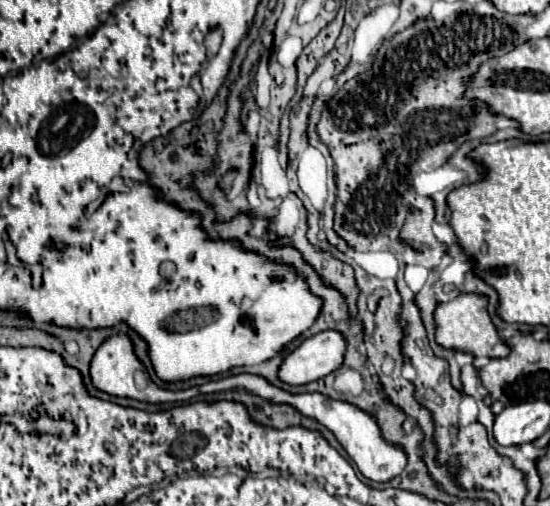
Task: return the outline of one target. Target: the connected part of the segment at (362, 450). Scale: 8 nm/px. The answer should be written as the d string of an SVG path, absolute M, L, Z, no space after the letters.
M239 373L235 377L235 383L239 387L245 387L249 389L251 393L257 393L261 395L263 399L269 399L269 401L277 401L277 403L289 403L289 405L295 405L299 409L299 413L307 415L307 417L313 417L317 419L319 423L323 423L327 429L331 429L335 433L335 437L339 439L339 443L343 445L343 449L349 453L349 457L357 463L359 471L371 479L371 481L377 481L377 483L383 483L383 481L389 481L393 477L397 477L405 467L407 467L407 453L403 447L399 445L393 445L389 443L381 429L379 429L379 423L375 419L375 415L371 415L369 411L365 409L359 409L357 405L353 403L347 403L347 401L339 401L339 399L331 399L331 397L325 397L323 393L289 393L289 391L283 391L275 385L271 385L267 379L259 377L259 375L251 375L251 373Z

